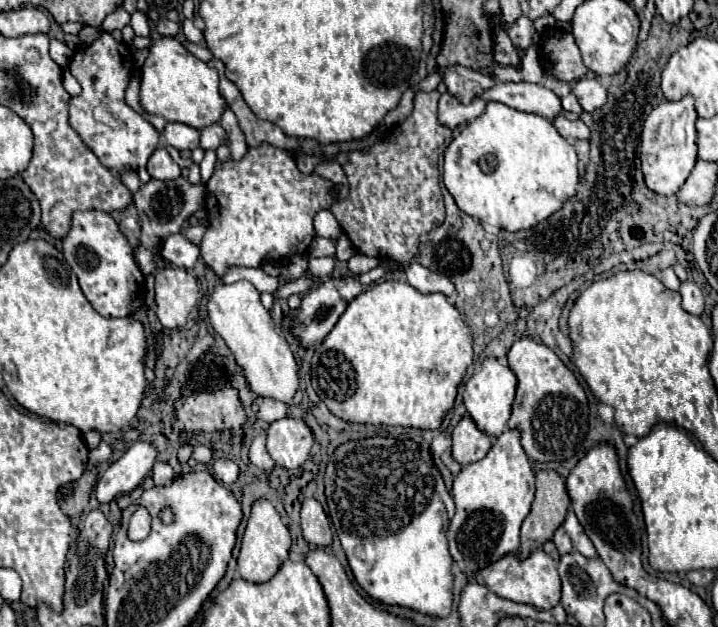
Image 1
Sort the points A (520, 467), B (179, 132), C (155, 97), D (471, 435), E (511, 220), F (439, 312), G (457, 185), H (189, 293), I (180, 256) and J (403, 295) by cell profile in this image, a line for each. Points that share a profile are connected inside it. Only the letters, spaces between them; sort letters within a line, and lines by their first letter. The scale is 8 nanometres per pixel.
A
B
C
D
E G
F J
H
I

